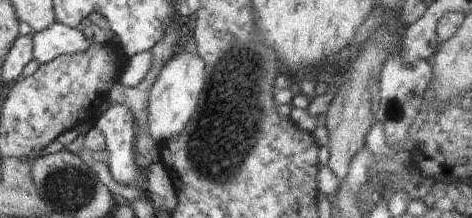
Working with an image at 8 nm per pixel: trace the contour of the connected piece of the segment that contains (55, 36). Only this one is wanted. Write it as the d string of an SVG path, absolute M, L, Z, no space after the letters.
M54 22L31 37L33 59L40 64L50 63L62 55L77 54L90 48L83 31Z

